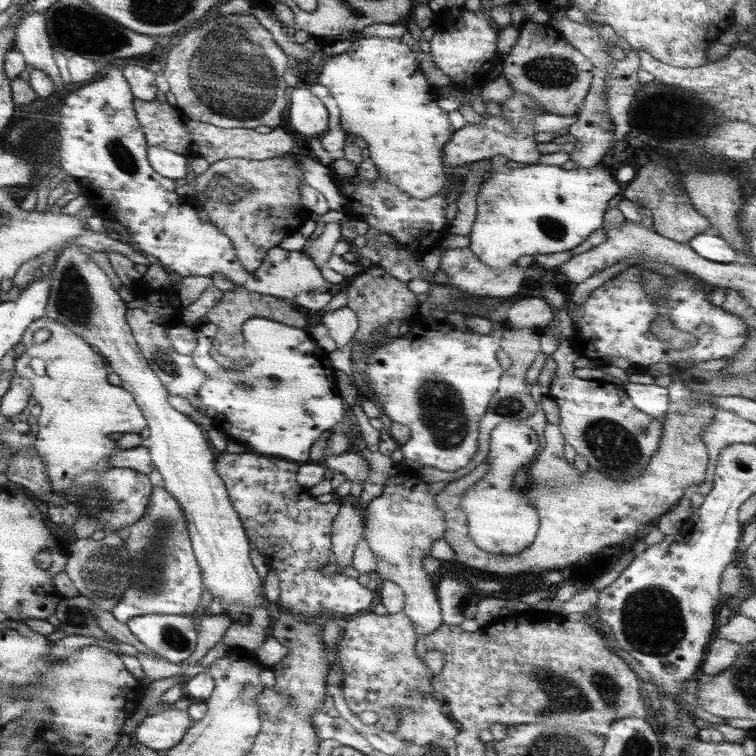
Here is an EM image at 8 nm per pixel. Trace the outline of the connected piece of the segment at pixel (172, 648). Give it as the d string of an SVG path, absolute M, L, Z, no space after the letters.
M145 614L127 622L127 628L142 646L172 664L182 664L194 652L194 626L191 616L175 614Z

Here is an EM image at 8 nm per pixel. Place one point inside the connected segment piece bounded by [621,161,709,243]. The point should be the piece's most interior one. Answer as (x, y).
(674, 217)

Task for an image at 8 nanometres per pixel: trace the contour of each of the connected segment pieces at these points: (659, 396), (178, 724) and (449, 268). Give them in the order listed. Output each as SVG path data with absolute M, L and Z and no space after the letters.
M632 382L624 385L624 388L634 408L652 419L658 419L658 421L665 419L669 403L667 388L656 384L633 384Z
M172 708L148 715L133 733L137 744L164 753L176 746L192 725L187 711Z
M468 247L446 250L441 256L439 269L446 274L445 284L457 288L462 293L476 294L479 297L511 298L514 294L518 294L521 284L527 278L525 269L516 263L506 269L492 270L480 262L480 259Z

